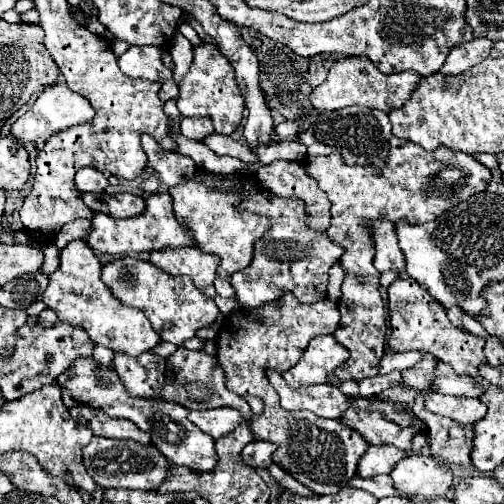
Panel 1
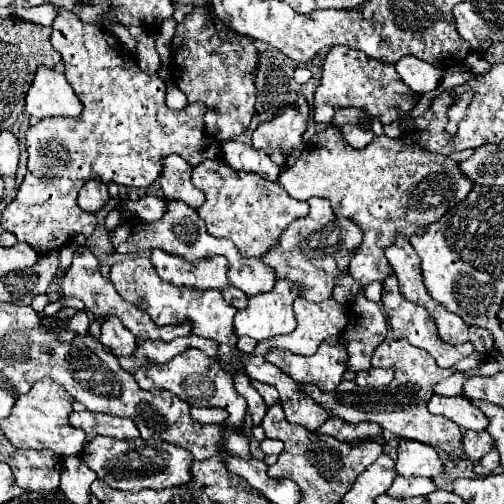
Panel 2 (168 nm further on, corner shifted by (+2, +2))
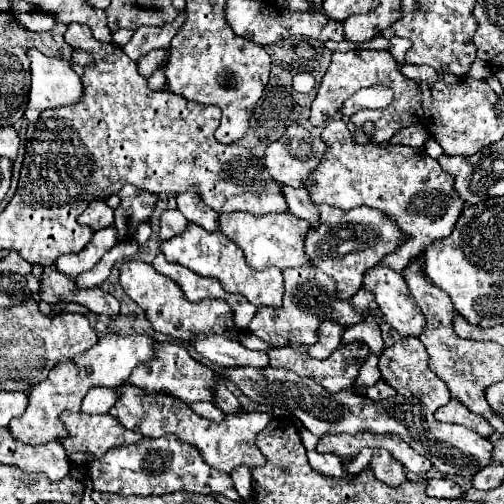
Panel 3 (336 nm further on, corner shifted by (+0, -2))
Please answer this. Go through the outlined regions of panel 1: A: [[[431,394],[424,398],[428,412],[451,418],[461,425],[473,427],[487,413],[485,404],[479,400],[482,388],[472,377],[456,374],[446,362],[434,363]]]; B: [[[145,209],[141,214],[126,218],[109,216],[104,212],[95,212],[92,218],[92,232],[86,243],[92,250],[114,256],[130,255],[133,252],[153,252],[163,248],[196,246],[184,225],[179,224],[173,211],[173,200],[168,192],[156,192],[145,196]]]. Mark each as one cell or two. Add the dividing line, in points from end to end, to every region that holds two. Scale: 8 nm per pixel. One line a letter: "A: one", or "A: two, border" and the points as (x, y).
A: two, border (433, 392), (438, 391), (454, 395), (464, 394), (477, 398)
B: one

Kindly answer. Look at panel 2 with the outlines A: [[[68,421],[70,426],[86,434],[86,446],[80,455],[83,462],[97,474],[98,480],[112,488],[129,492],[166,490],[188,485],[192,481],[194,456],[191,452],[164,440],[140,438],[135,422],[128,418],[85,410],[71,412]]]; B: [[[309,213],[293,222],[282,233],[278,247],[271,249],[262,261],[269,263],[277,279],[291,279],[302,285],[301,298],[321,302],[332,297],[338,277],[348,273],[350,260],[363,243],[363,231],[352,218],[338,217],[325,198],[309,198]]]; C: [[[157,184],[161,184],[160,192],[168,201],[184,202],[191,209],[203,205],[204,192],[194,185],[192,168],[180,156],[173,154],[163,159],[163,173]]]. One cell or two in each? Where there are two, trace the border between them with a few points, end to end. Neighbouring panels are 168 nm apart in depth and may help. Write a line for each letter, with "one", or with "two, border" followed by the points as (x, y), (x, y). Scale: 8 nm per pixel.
A: two, border (139, 438), (119, 439), (98, 435), (86, 443)
B: one
C: one

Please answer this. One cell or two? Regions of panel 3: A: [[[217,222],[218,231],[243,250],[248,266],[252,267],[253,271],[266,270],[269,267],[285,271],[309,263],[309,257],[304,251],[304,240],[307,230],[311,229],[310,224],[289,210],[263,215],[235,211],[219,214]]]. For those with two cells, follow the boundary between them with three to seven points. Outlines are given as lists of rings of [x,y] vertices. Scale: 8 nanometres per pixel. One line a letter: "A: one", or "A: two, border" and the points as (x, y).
A: one

